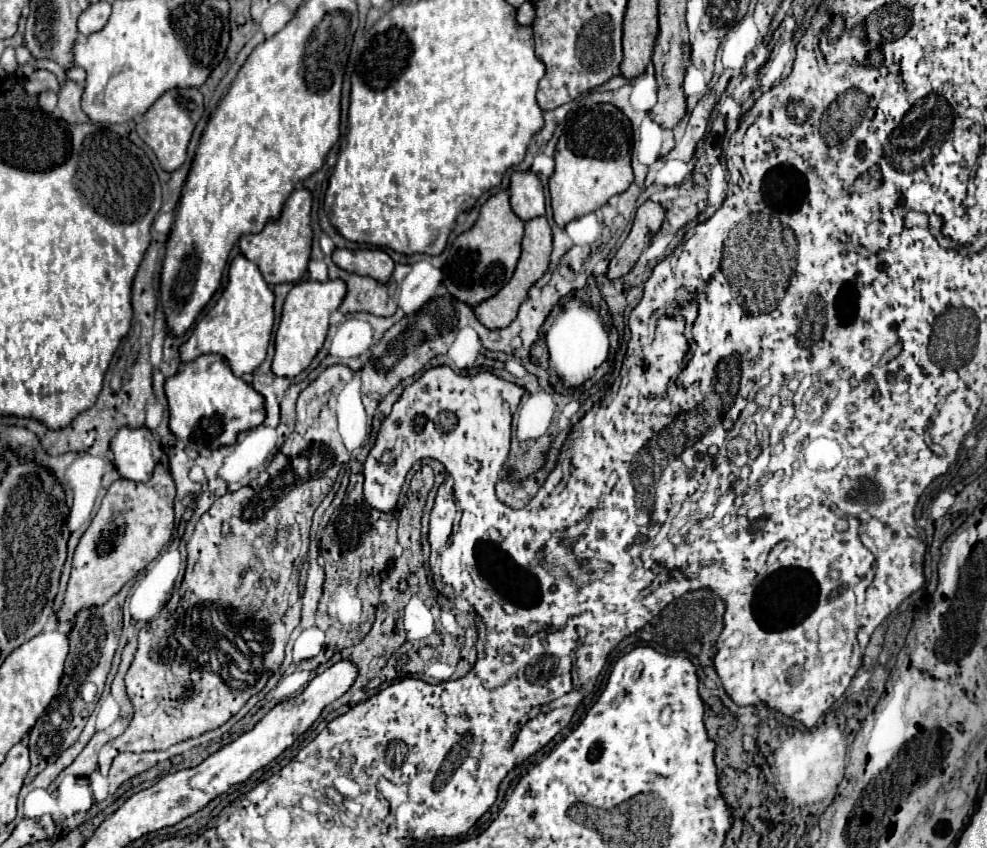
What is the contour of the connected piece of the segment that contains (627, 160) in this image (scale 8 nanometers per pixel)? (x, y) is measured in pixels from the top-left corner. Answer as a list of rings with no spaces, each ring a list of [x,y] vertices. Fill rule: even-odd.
[[[591,104],[575,110],[555,150],[555,172],[549,178],[553,220],[565,226],[587,212],[595,212],[633,182],[631,174],[631,122],[611,104]]]

